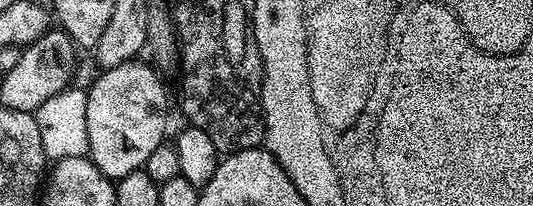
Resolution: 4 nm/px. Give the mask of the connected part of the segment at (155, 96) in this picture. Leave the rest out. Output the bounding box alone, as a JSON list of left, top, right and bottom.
[87,61,169,181]

